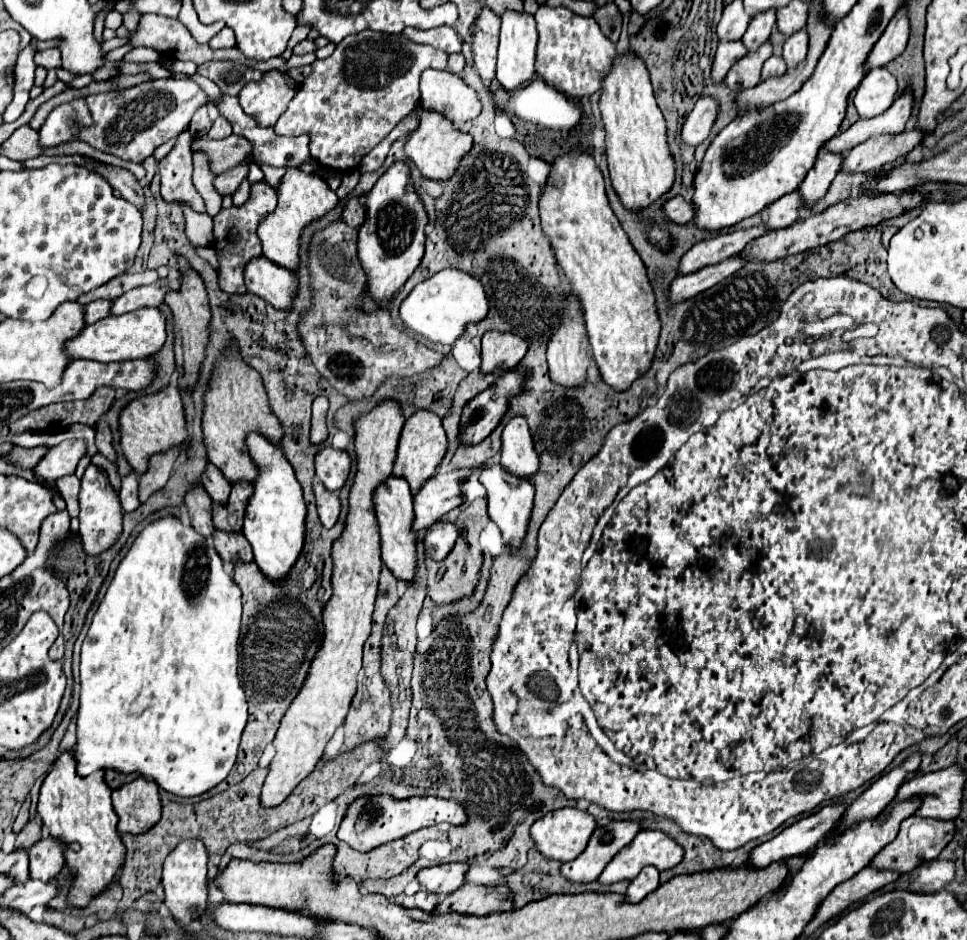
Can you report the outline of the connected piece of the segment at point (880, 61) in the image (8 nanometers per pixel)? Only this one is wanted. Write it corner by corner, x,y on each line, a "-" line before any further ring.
902,8
886,26
884,34
868,54
864,62
864,72
874,70
874,68
884,68
888,62
892,62
896,56
900,56
906,48
910,34
910,24
906,18
906,8

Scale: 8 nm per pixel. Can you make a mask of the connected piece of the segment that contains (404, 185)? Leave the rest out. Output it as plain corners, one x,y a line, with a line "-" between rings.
404,162
392,164
366,198
366,220
358,228
358,258
368,282
360,308
372,314
382,302
392,300
418,268
424,254
424,226
428,224
428,218
418,194
414,192
410,170

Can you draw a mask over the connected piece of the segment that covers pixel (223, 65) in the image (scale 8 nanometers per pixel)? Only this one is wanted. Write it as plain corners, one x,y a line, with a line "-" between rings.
204,62
200,64
200,74
214,80
224,94
238,96
244,84
264,78
266,72
258,72
238,62

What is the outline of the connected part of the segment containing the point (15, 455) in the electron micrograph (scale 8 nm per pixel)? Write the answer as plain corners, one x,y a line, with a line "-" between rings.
14,446
8,454
6,454
6,460
16,466
16,468
26,468
26,470
32,470
36,466
36,462
44,456
48,448
46,446
36,446
36,448
20,448
20,446

